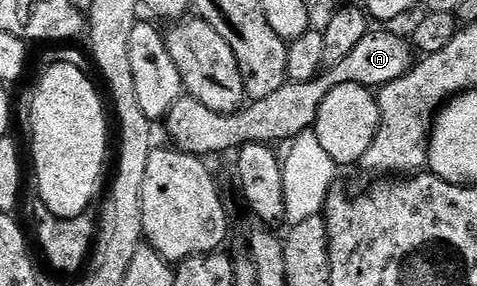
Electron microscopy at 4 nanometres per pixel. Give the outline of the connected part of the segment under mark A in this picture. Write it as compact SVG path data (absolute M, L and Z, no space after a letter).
M370 30L347 53L343 62L335 62L335 66L325 68L307 82L286 82L279 86L279 90L275 90L275 94L267 94L267 98L252 101L232 114L207 110L207 106L203 106L203 102L194 96L183 94L165 115L163 127L173 139L171 144L174 149L200 158L209 158L212 152L225 152L228 148L233 150L242 144L277 146L280 140L292 142L296 136L310 131L316 125L319 106L323 106L323 98L327 98L335 86L354 84L379 90L385 84L406 76L414 63L415 52L406 37L404 40L393 32Z

